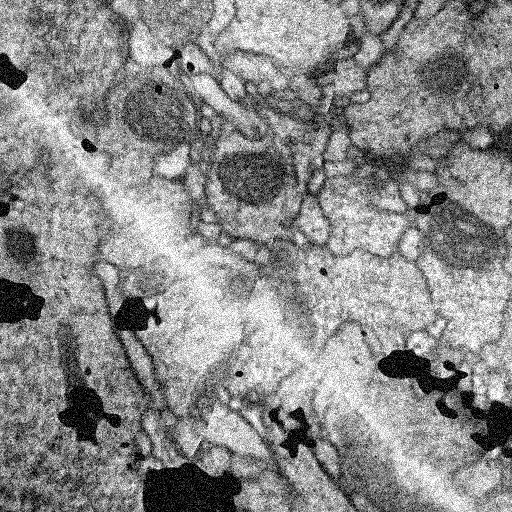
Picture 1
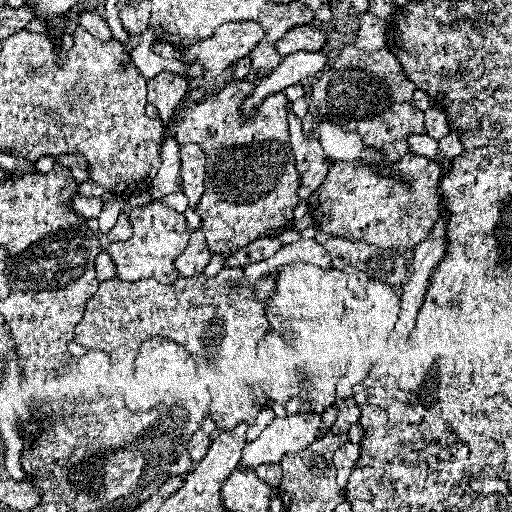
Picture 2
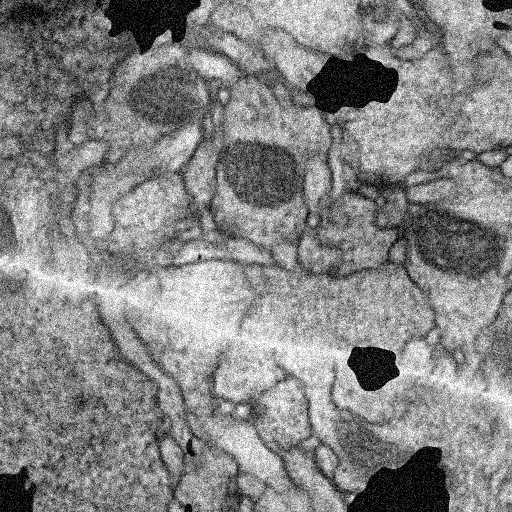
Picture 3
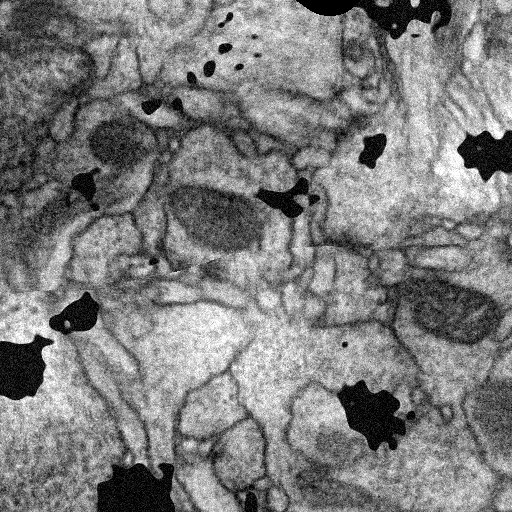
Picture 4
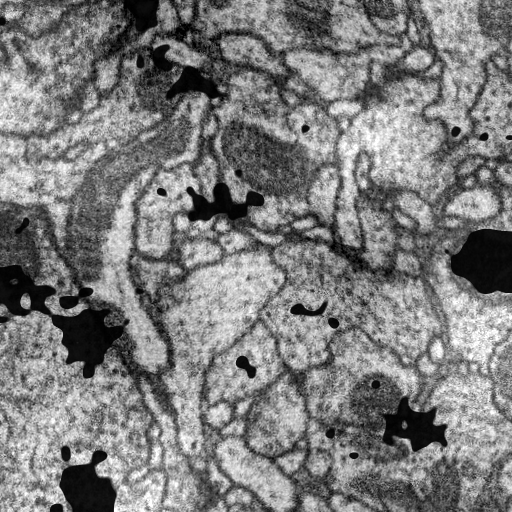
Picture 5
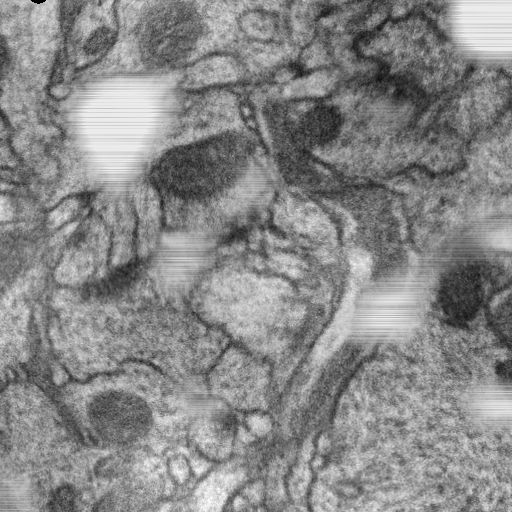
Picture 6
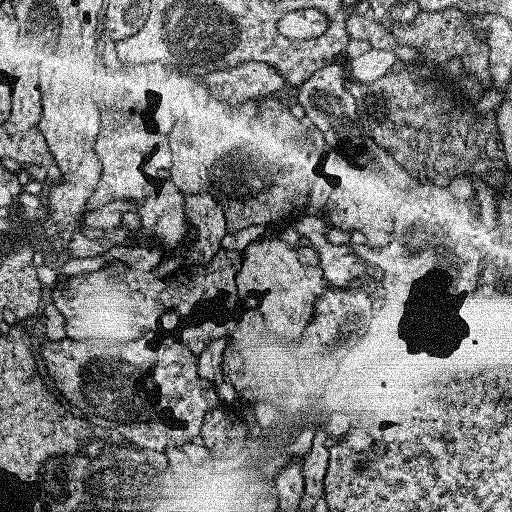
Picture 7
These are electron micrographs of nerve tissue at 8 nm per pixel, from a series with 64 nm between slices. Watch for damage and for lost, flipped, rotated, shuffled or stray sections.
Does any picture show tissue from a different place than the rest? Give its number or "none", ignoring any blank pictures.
none

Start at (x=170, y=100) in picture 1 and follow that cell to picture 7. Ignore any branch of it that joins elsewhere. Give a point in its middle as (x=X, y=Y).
(x=413, y=113)

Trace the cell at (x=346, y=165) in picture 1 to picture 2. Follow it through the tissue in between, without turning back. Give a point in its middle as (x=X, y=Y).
(x=177, y=202)

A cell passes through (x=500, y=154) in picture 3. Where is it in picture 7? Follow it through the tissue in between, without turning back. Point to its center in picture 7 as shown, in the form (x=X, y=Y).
(x=0, y=196)

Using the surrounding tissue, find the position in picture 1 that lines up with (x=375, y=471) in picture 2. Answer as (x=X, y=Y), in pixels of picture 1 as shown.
(x=125, y=486)

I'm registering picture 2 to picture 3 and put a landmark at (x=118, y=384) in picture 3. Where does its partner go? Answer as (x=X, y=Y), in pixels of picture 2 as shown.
(x=389, y=387)

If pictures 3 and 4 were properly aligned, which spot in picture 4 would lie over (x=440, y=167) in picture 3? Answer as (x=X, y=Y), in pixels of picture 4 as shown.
(x=414, y=234)

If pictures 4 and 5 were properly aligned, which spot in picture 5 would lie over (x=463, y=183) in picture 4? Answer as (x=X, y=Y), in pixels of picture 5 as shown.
(x=498, y=122)

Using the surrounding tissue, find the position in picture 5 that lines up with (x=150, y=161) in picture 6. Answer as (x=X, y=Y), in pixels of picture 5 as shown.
(x=319, y=159)

